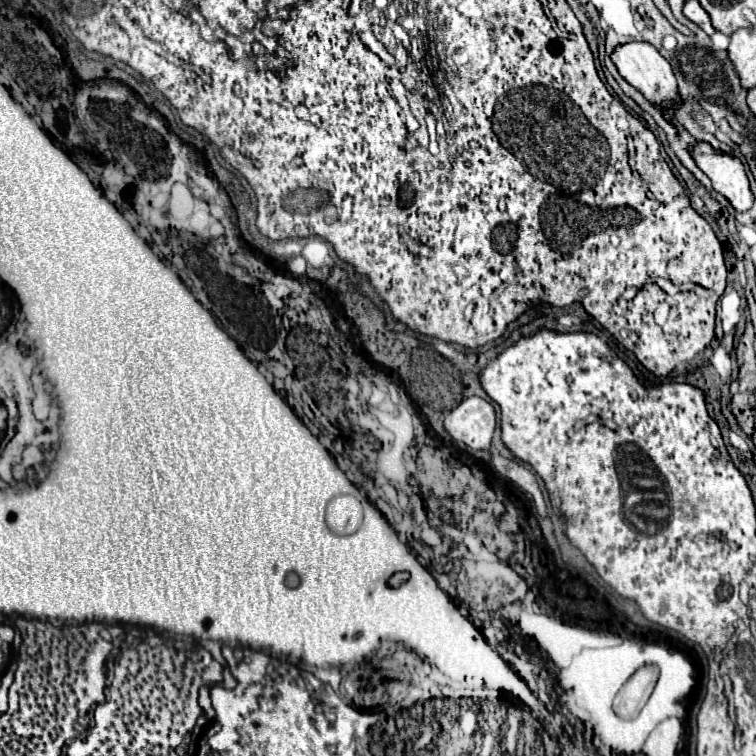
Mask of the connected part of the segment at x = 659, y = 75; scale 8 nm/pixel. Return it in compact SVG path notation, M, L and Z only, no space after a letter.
M630 42L620 46L614 54L612 54L614 64L618 66L618 72L622 74L622 78L632 84L636 90L642 92L642 96L654 104L662 116L670 122L676 124L676 114L674 114L674 104L680 104L682 98L678 94L678 86L676 86L676 76L672 72L670 62L648 42Z

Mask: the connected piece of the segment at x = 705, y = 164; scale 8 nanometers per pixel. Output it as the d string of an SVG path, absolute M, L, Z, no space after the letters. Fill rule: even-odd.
M696 142L690 146L690 154L696 166L710 178L712 188L726 196L738 212L746 212L752 206L754 196L746 170L738 158L714 150L708 142Z

